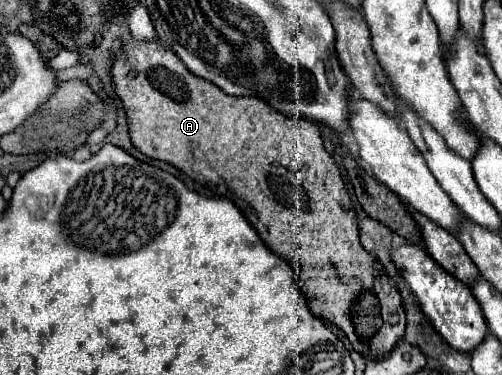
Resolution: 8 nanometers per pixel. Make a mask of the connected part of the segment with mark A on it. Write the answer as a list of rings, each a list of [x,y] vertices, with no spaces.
[[[126,41],[122,45],[122,51],[126,53],[126,57],[114,61],[112,79],[118,97],[126,107],[132,143],[146,157],[166,161],[200,183],[214,183],[216,195],[232,199],[258,231],[262,241],[276,255],[292,263],[296,271],[296,285],[304,289],[310,311],[316,317],[328,319],[332,325],[348,333],[348,323],[352,323],[354,307],[358,305],[362,293],[374,291],[382,309],[384,325],[370,341],[370,357],[382,359],[392,351],[392,347],[404,341],[406,313],[400,293],[394,281],[376,263],[376,257],[370,255],[360,243],[358,215],[352,207],[340,169],[334,157],[324,147],[318,125],[308,119],[290,119],[286,115],[280,115],[256,97],[224,95],[224,91],[220,91],[210,81],[192,75],[186,65],[174,55],[174,51],[168,51],[164,45],[160,45],[160,41]]]

